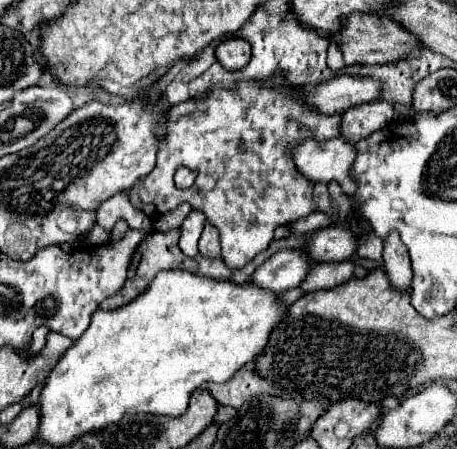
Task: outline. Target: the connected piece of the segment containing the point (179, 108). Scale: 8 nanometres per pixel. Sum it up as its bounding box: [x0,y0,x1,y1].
[130,73,342,269]

